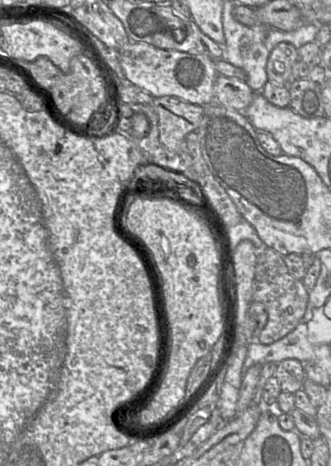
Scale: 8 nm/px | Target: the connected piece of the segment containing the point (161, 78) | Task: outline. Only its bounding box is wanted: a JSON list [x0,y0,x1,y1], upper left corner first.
[119,39,218,105]

